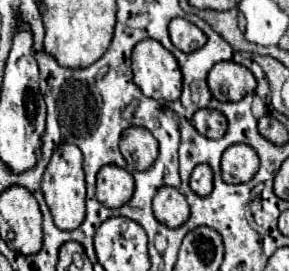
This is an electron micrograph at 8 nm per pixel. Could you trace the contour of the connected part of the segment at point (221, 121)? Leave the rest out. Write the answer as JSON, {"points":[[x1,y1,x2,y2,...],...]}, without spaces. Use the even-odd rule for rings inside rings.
{"points":[[204,108,194,114,194,128,206,138,222,138,228,128,228,120,220,110]]}

